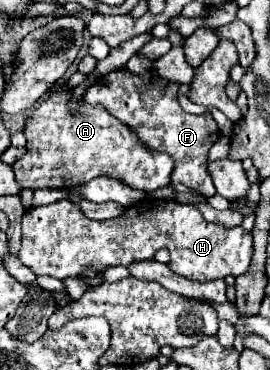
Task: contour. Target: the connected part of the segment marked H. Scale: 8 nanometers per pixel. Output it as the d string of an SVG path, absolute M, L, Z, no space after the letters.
M145 198L121 212L121 216L111 218L111 220L91 220L85 218L81 208L69 200L57 200L49 206L37 206L29 208L23 214L23 244L19 250L19 260L31 268L35 274L43 276L53 276L53 278L67 278L67 276L79 276L83 266L93 266L95 270L103 272L107 266L129 266L129 262L137 260L149 260L155 256L157 250L167 248L171 254L169 268L185 276L189 280L197 282L207 282L215 278L225 278L225 276L241 276L247 272L251 254L253 254L253 238L251 232L243 230L241 226L235 228L225 228L223 224L211 224L207 222L201 212L197 212L195 206L189 204L179 204L175 200L161 200L157 202L155 198Z

